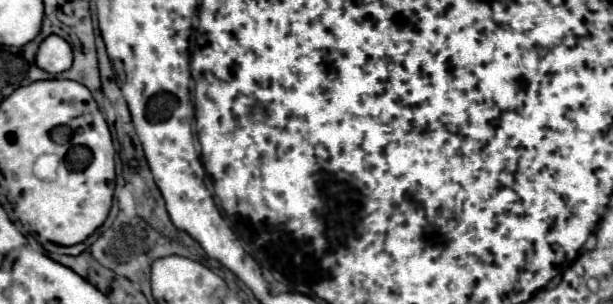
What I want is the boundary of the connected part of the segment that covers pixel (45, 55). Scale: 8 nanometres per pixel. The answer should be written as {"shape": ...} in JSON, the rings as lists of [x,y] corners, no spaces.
{"shape":[[[48,35],[36,53],[36,65],[52,75],[62,73],[72,67],[72,49],[68,41],[56,35]]]}

